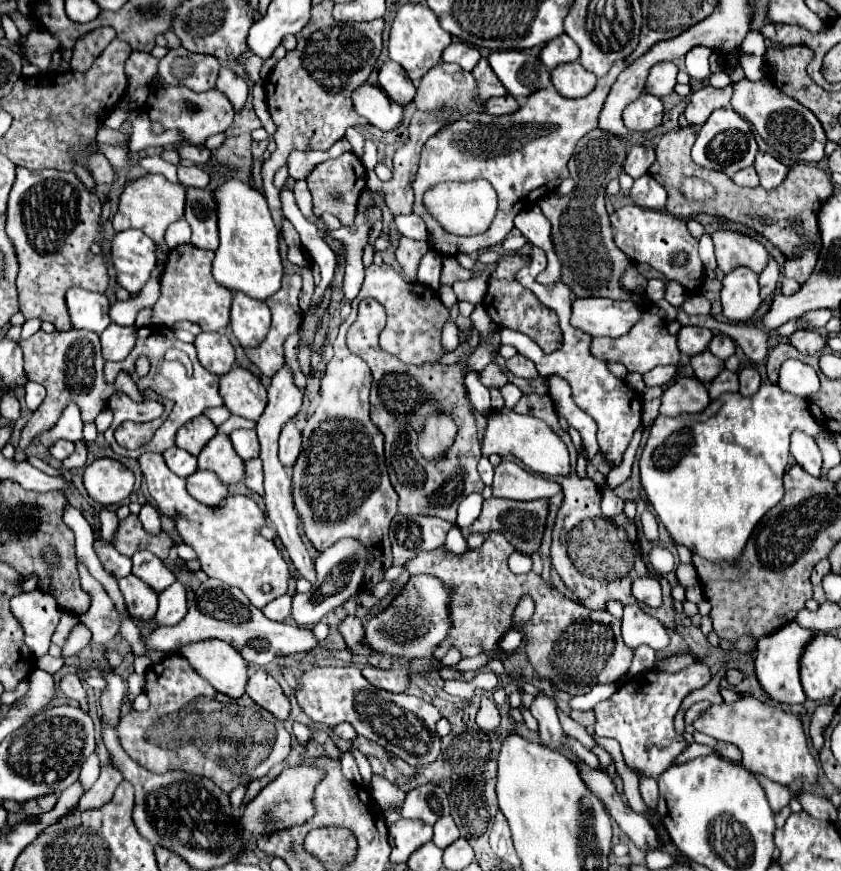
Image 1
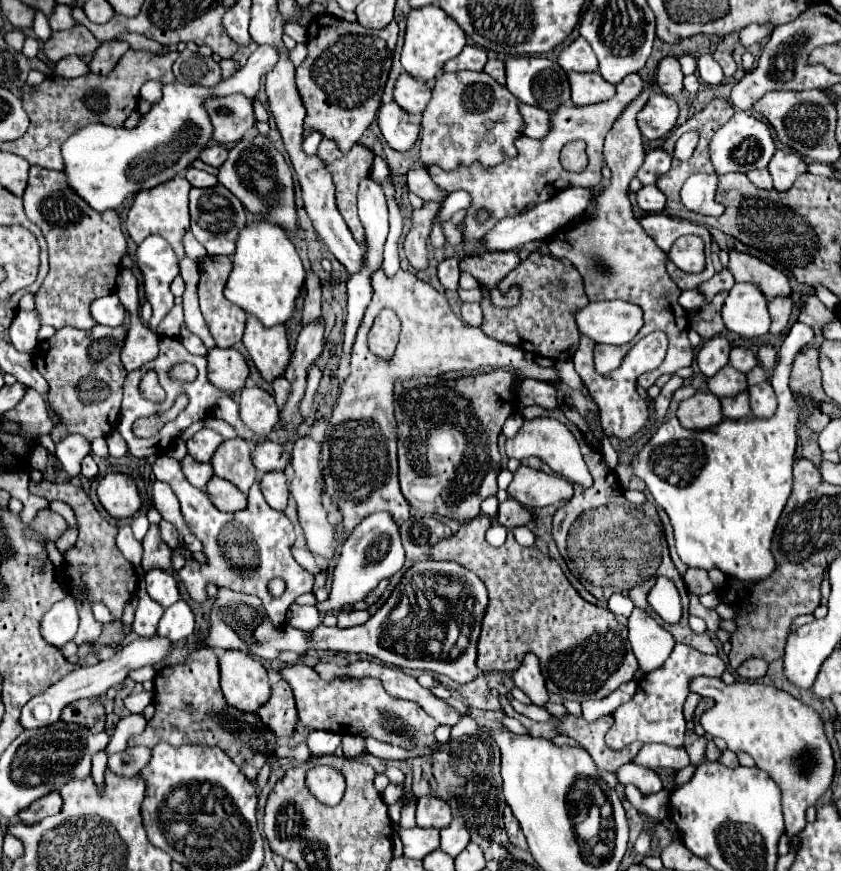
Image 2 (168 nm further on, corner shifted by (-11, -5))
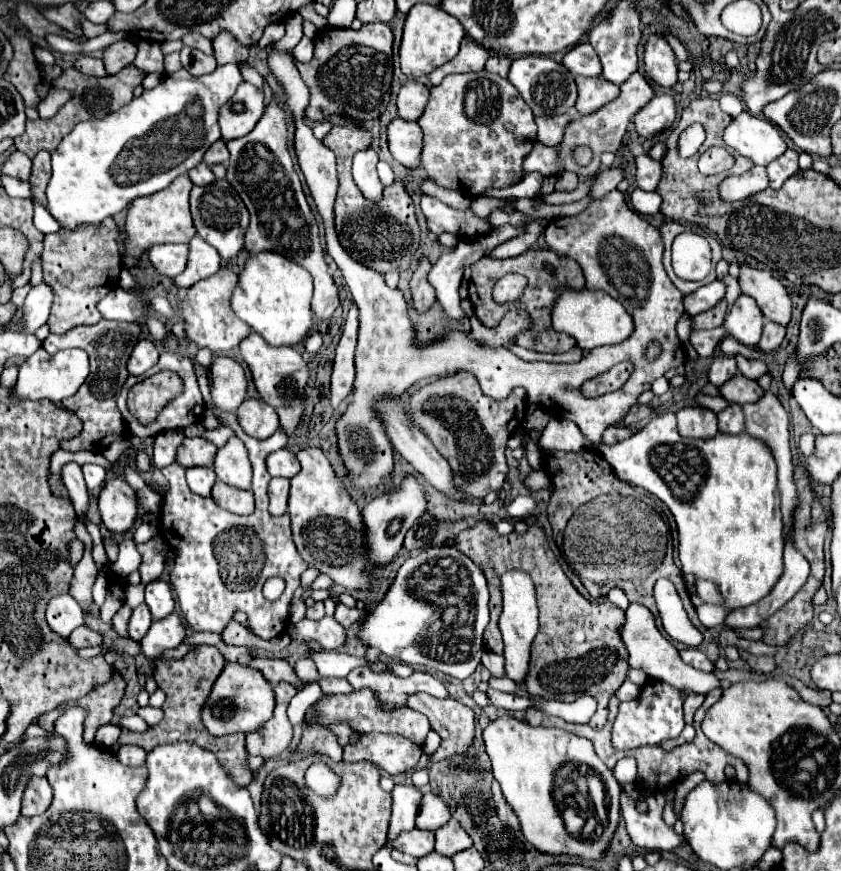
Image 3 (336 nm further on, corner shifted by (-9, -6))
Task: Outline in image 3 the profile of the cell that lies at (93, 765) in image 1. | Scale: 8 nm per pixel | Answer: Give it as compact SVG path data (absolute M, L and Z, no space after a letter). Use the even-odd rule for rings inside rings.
M132 715L132 717L122 717L118 725L120 725L120 727L126 727L126 729L130 729L130 731L146 731L146 729L148 729L146 721L144 721L142 717L138 717L138 715Z

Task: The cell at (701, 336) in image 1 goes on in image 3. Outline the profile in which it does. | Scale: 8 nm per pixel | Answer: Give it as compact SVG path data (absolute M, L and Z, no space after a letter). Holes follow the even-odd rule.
M716 355L712 365L710 365L710 371L708 371L708 377L710 377L710 383L720 387L724 385L728 379L732 379L734 375L738 373L738 367L736 367L736 359L734 357L726 357L726 355Z

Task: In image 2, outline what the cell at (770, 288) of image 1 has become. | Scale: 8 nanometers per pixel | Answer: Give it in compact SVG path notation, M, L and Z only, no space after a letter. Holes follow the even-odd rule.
M772 298L768 302L768 310L772 318L770 334L780 334L786 328L790 318L790 306L792 306L792 298Z

